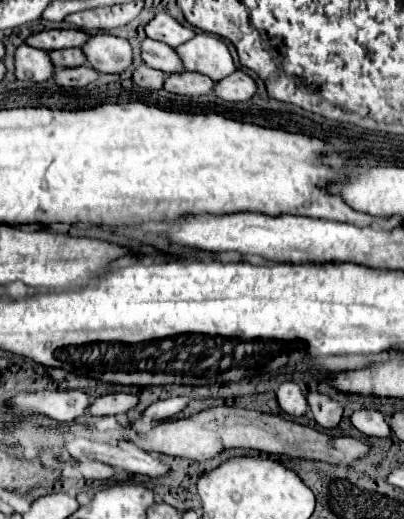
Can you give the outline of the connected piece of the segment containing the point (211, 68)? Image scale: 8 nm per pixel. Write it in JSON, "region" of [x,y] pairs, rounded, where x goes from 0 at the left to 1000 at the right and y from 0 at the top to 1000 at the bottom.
{"region":[[[493,62],[463,85],[433,92],[433,100],[453,116],[458,135],[507,143],[522,154],[552,154],[557,146],[572,146],[587,135],[552,77],[502,62]]]}

